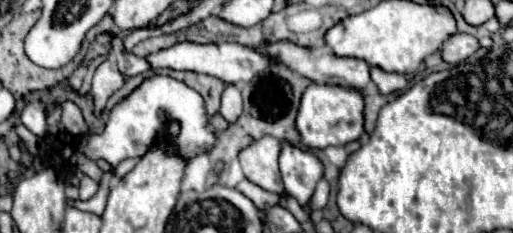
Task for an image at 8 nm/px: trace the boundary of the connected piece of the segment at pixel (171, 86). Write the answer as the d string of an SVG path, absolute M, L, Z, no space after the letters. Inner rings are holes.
M154 75L146 79L130 97L122 99L110 113L106 129L102 135L92 135L86 145L86 155L96 159L106 159L112 166L112 171L118 167L120 161L132 157L140 159L148 149L156 147L158 143L166 141L168 153L178 153L184 161L192 161L194 157L208 153L212 145L216 143L216 135L208 129L208 113L204 107L204 99L198 91L188 87L182 81L176 81L172 77ZM176 121L180 125L180 131L176 137L162 137L164 125Z

